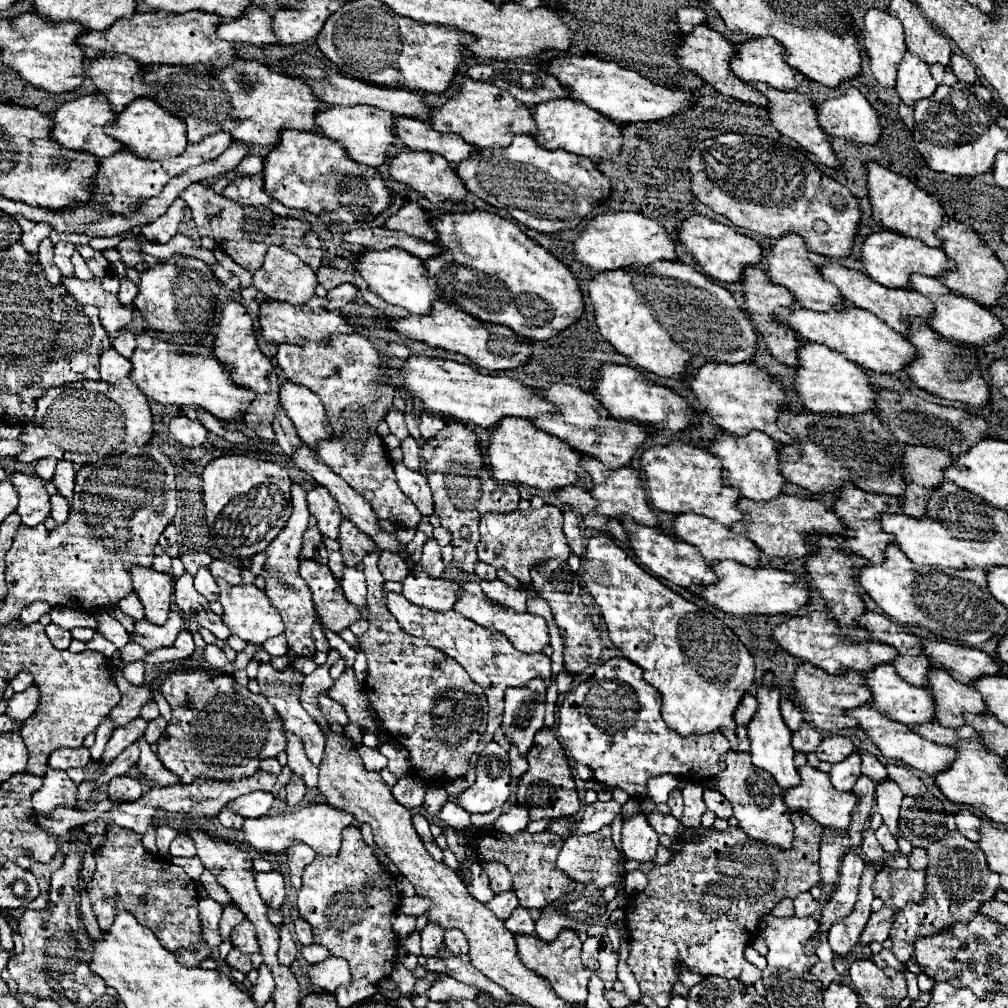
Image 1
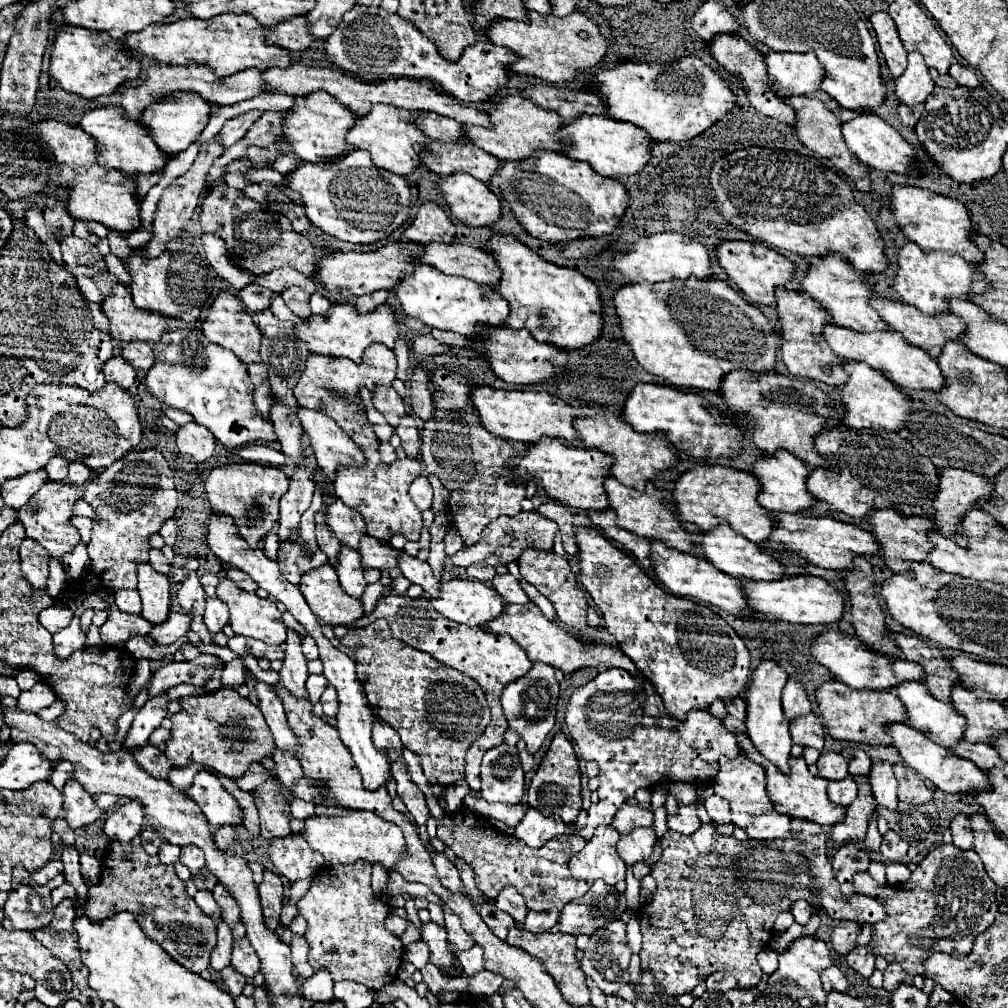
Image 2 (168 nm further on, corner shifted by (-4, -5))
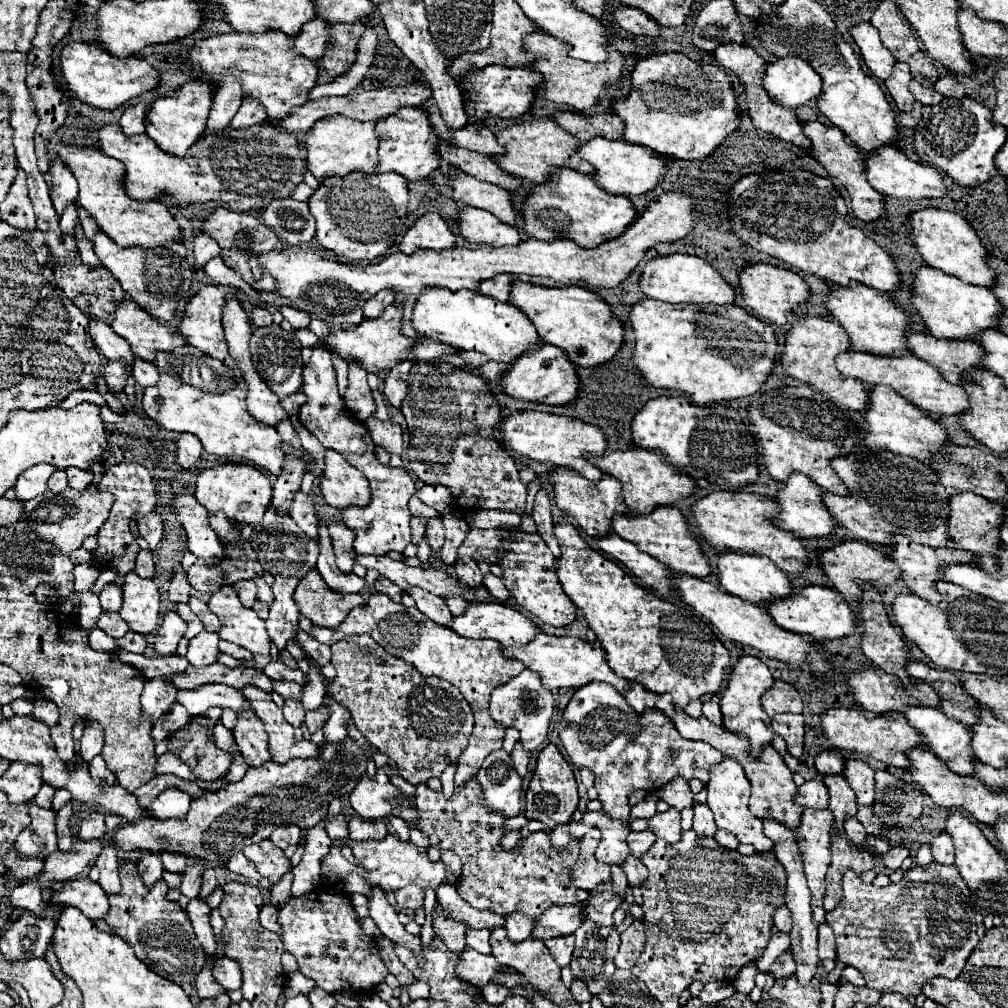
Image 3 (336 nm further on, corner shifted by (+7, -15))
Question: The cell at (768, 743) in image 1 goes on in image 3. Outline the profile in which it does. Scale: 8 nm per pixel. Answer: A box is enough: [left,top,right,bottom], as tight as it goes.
[720,655,774,757]

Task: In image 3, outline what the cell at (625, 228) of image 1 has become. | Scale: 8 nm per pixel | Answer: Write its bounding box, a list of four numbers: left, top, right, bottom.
[638,255,734,303]

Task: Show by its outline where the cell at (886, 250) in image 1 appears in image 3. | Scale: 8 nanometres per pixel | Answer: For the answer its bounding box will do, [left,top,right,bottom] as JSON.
[912,265,1002,339]

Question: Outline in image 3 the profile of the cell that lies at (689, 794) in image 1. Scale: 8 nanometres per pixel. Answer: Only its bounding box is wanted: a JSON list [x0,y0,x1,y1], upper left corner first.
[648,809,682,843]

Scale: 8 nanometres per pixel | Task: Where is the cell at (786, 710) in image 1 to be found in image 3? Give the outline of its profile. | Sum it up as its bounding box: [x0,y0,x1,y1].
[762,681,802,715]

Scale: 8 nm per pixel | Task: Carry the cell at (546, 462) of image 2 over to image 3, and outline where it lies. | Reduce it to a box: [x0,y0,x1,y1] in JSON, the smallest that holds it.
[548,467,628,537]

